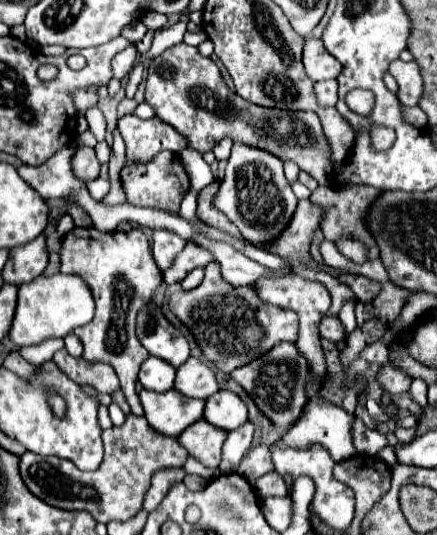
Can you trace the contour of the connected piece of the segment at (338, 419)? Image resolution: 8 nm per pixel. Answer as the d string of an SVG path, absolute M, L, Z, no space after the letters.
M311 383L307 385L307 405L305 405L305 413L301 417L301 421L287 433L283 435L277 445L297 445L301 449L305 449L305 445L313 445L313 443L319 443L319 445L325 445L331 453L331 457L341 463L345 461L345 457L351 457L355 451L353 447L353 441L351 441L351 423L353 423L353 415L349 415L345 409L341 407L335 407L331 405L329 401L321 399L319 397L319 389L321 385L319 383Z

